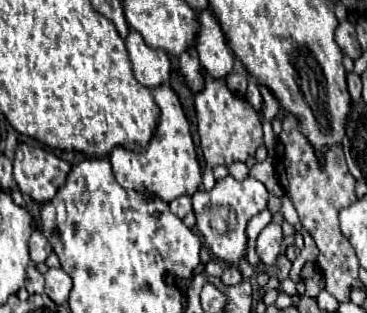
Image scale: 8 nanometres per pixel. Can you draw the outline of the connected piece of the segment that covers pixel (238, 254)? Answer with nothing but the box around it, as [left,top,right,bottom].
[192,175,268,265]

